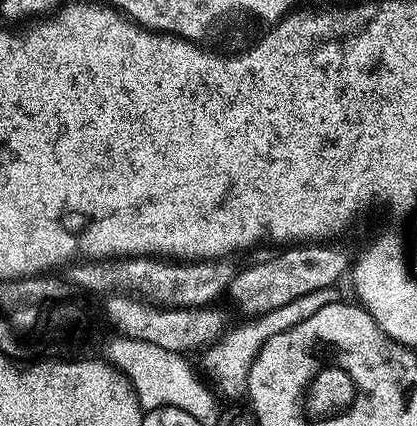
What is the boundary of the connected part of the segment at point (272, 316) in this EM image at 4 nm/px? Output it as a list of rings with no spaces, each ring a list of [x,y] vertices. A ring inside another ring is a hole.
[[[329,288],[312,291],[312,295],[300,295],[300,299],[292,299],[292,303],[284,303],[284,307],[276,307],[276,311],[255,316],[249,320],[252,322],[248,325],[244,325],[232,333],[230,331],[222,340],[201,354],[201,357],[203,356],[201,368],[204,370],[205,380],[223,398],[225,398],[224,396],[238,397],[241,393],[243,396],[250,384],[250,373],[253,371],[253,365],[265,345],[284,331],[288,331],[300,323],[304,323],[312,315],[316,315],[316,311],[320,311],[320,307],[335,300],[336,293],[334,292],[333,288]]]

